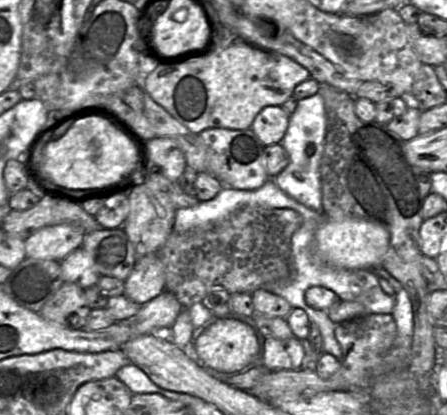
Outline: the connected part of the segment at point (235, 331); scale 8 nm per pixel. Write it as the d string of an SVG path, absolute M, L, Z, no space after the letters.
M234 318L216 319L194 340L194 357L204 367L225 374L236 374L251 367L259 352L259 342L253 328Z

